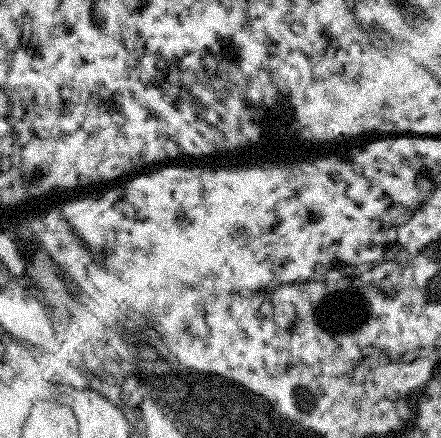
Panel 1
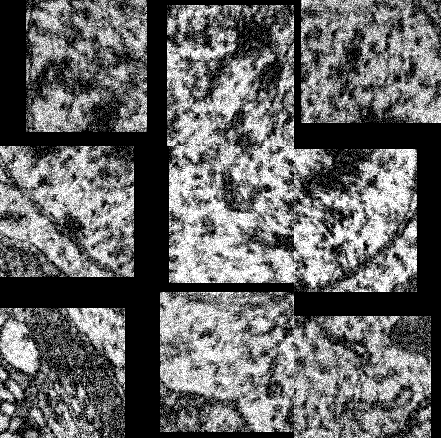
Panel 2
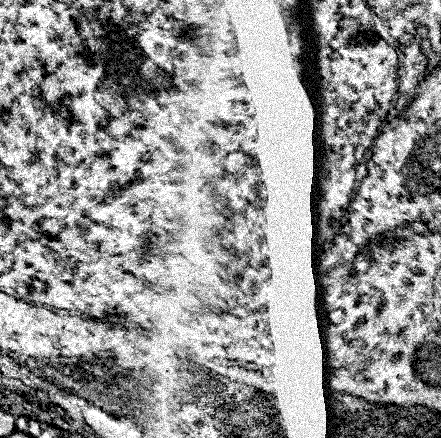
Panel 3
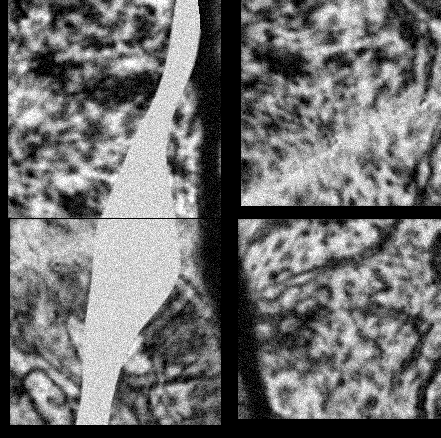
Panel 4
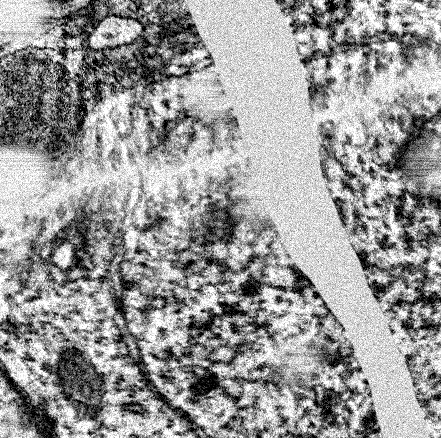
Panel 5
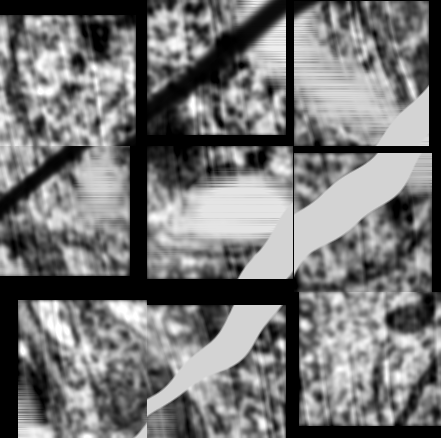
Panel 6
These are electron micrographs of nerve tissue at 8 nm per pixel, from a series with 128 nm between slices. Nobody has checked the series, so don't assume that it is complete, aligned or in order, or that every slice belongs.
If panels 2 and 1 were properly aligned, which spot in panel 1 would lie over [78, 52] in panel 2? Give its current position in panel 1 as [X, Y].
[61, 110]

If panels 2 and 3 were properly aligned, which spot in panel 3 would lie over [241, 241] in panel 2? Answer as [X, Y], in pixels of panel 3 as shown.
[249, 253]

